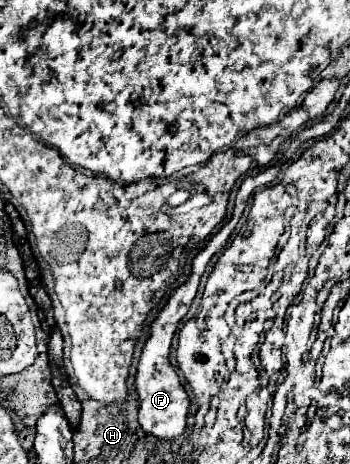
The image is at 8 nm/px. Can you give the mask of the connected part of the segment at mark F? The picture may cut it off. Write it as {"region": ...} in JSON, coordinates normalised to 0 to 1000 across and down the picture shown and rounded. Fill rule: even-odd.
{"region":[[[674,438],[660,472],[600,513],[600,522],[589,526],[589,534],[577,543],[560,547],[560,556],[549,560],[549,586],[537,595],[537,603],[503,621],[480,651],[469,655],[469,664],[451,668],[451,681],[440,685],[440,694],[429,698],[429,724],[417,728],[411,737],[411,750],[406,750],[406,763],[400,763],[400,780],[394,780],[394,797],[389,797],[389,845],[394,845],[394,909],[400,918],[417,927],[417,935],[434,935],[446,944],[463,944],[463,948],[491,948],[503,940],[514,940],[526,931],[526,918],[531,918],[531,897],[537,897],[537,849],[526,845],[514,819],[509,819],[509,806],[497,802],[491,784],[486,784],[486,741],[491,741],[491,724],[497,716],[509,711],[509,698],[514,690],[531,681],[554,638],[560,638],[560,625],[566,625],[571,595],[583,591],[600,556],[640,534],[640,526],[657,515],[663,500],[674,491],[694,455],[700,450],[700,438]]]}

